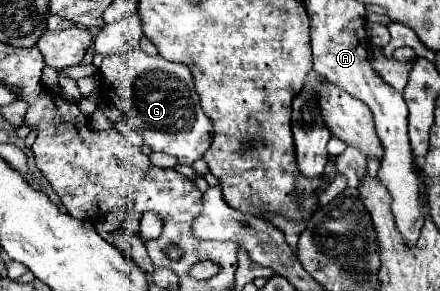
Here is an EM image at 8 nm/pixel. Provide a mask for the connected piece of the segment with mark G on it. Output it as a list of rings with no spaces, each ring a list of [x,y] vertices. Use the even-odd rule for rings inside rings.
[[[139,47],[121,55],[111,55],[103,63],[105,75],[113,77],[109,97],[123,113],[123,119],[145,139],[153,151],[165,151],[175,155],[179,163],[191,165],[201,159],[211,145],[213,121],[203,113],[199,97],[193,85],[193,75],[187,65],[171,63],[161,55],[147,55]],[[121,83],[121,87],[119,87]],[[183,129],[183,131],[169,131]]]

